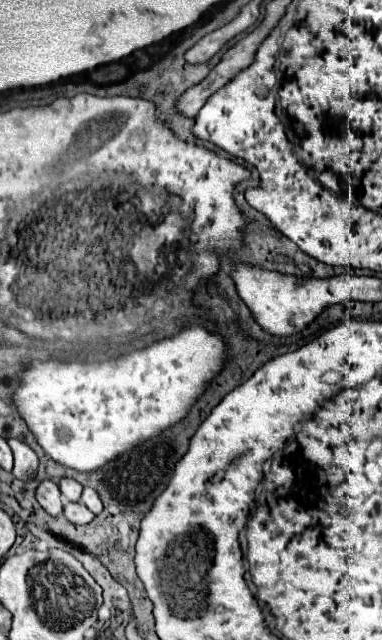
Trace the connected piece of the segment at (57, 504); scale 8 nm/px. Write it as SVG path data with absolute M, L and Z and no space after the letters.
M43 480L37 490L35 490L35 498L41 504L43 510L47 510L51 516L59 516L63 512L63 504L61 504L61 492L57 488L55 482L51 480Z

